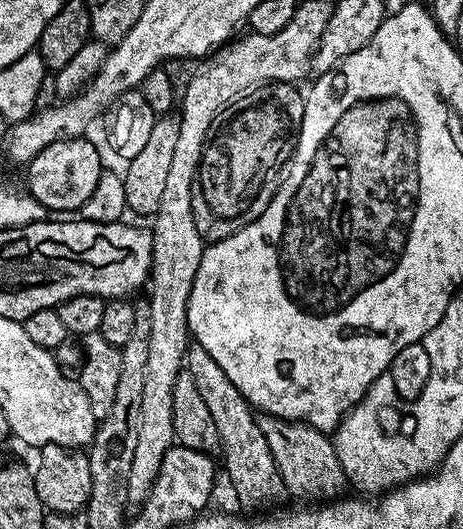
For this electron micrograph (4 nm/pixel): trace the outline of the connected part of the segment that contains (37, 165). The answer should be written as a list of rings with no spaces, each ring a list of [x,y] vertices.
[[[89,138],[75,140],[60,140],[47,146],[33,160],[29,161],[28,195],[53,214],[73,214],[81,209],[83,202],[91,194],[98,173],[93,168],[102,167],[101,160],[97,157],[97,148],[89,141]]]

